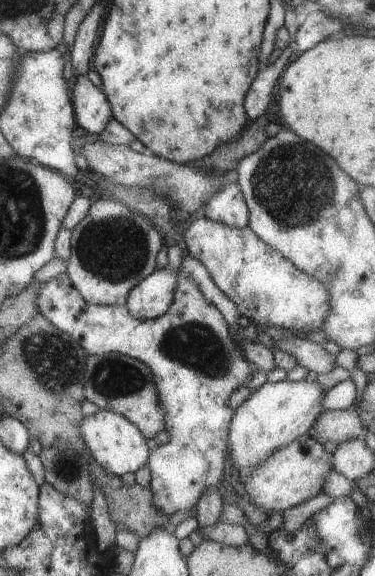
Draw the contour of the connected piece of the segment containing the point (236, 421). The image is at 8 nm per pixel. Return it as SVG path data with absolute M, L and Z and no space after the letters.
M303 379L298 382L265 382L243 404L234 410L229 426L228 442L232 468L235 467L241 483L250 470L267 459L276 449L289 445L301 436L307 436L321 415L324 391L318 381Z

